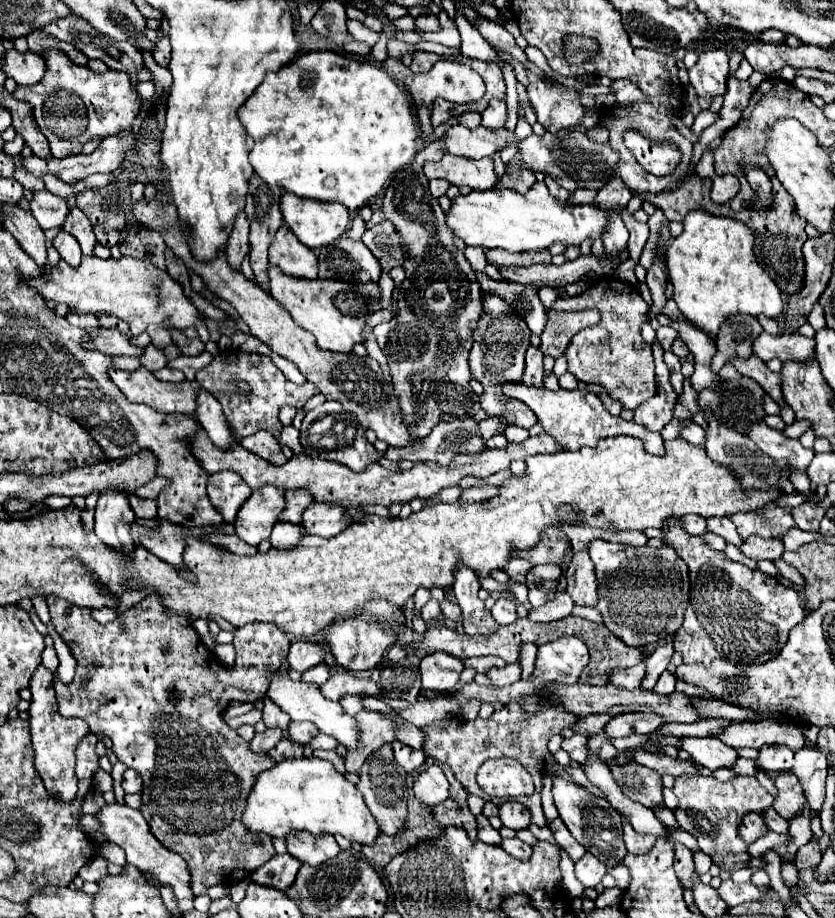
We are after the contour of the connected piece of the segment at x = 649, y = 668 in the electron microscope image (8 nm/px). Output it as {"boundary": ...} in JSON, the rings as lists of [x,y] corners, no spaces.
{"boundary":[[[666,644],[666,646],[656,648],[656,650],[648,656],[648,660],[646,660],[646,676],[644,676],[644,680],[642,680],[642,690],[652,690],[652,686],[656,684],[656,678],[666,670],[672,652],[674,652],[672,644]]]}

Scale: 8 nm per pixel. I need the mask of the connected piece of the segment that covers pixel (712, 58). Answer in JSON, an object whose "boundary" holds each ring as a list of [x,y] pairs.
{"boundary":[[[718,48],[714,52],[700,54],[696,66],[690,68],[688,74],[698,96],[720,96],[726,90],[728,52]]]}

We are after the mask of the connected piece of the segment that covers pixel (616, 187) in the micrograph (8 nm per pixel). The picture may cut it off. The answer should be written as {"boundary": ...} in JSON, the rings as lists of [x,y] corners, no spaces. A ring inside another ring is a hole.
{"boundary":[[[610,178],[596,194],[594,198],[594,206],[600,210],[624,210],[626,204],[630,202],[632,192],[628,190],[628,186],[624,186],[624,182],[620,182],[620,178]]]}

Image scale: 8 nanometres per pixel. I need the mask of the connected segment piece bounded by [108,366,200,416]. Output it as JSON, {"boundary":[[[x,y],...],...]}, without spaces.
{"boundary":[[[142,366],[134,372],[112,368],[108,370],[108,376],[130,402],[148,404],[158,412],[182,412],[190,416],[196,410],[196,390],[200,388],[198,382],[160,382],[158,378],[154,378],[152,372],[144,370]]]}

